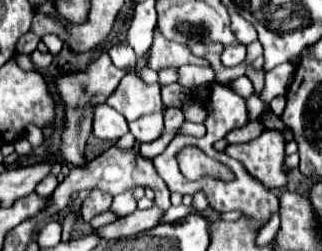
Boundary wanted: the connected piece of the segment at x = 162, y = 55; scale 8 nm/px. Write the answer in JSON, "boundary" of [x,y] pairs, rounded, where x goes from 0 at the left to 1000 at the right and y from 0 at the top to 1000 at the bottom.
{"boundary":[[[481,108],[475,187],[469,187],[469,211],[463,211],[463,259],[475,259],[475,275],[494,283],[506,267],[562,267],[581,255],[649,263],[643,239],[606,227],[593,211],[587,179],[512,155],[506,131]]]}

